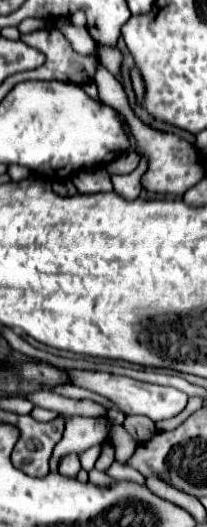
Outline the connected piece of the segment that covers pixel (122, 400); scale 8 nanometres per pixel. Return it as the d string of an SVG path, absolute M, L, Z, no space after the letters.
M67 370L73 378L73 384L87 388L91 392L97 392L105 398L109 398L111 402L115 402L117 410L125 412L127 416L131 414L139 414L139 416L147 416L153 422L161 422L161 420L169 420L173 416L177 416L185 406L187 406L187 394L169 388L169 386L159 386L159 384L145 384L127 376L115 376L115 374L107 374L107 372L83 372L83 370Z

